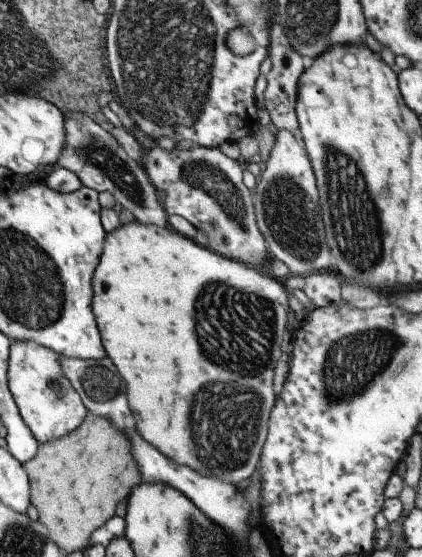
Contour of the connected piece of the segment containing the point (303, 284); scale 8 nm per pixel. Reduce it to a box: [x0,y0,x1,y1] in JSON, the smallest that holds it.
[282,271,341,308]

